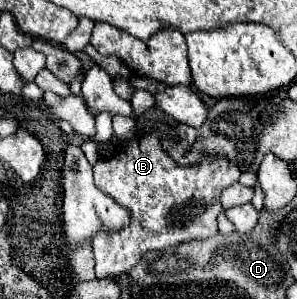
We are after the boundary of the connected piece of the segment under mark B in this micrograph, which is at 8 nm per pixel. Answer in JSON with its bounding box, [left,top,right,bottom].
[94,127,240,279]

